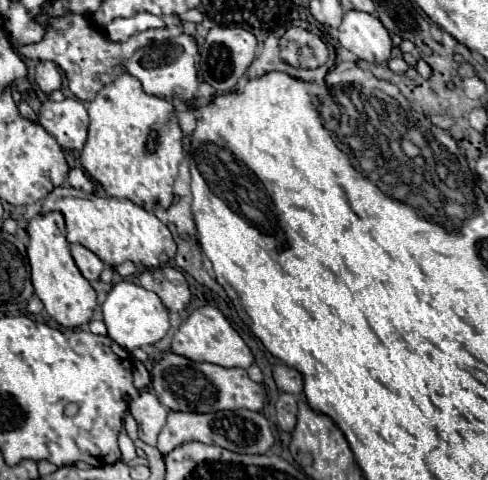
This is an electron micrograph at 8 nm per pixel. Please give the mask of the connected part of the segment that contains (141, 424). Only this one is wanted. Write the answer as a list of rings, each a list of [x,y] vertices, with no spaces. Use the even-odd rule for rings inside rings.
[[[146,390],[130,402],[128,410],[138,422],[138,438],[150,446],[156,446],[156,438],[166,422],[168,410],[158,402],[158,398],[152,392]]]

